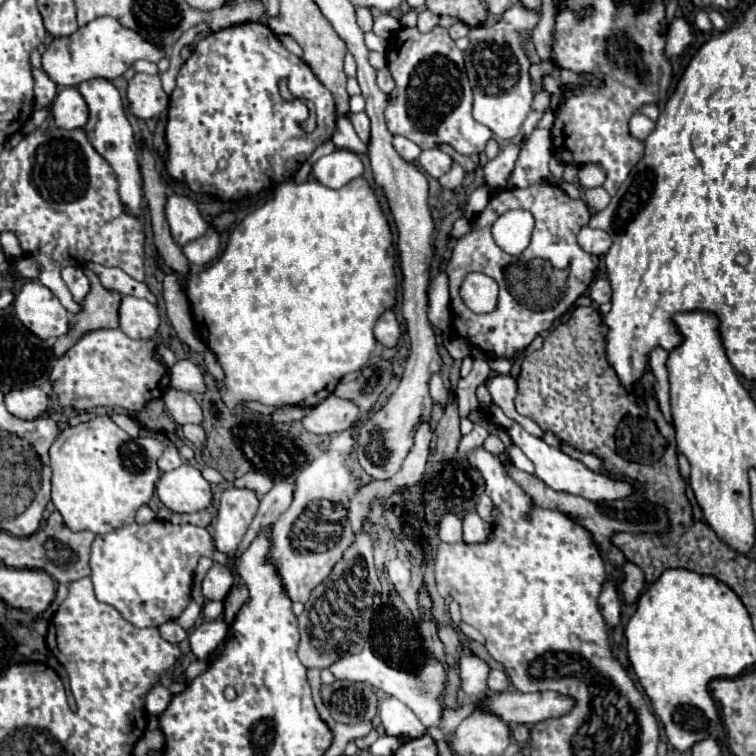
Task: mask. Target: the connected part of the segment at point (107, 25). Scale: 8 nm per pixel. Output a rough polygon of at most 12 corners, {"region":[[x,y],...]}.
{"region":[[114,17],[52,39],[42,69],[56,85],[116,79],[166,47]]}

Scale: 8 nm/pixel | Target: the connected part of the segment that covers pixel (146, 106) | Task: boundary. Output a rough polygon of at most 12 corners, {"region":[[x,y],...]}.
{"region":[[136,73],[128,83],[132,115],[158,117],[168,95],[156,75]]}

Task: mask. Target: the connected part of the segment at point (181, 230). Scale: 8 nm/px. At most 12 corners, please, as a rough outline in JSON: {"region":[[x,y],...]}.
{"region":[[168,195],[166,219],[180,247],[208,231],[198,207]]}

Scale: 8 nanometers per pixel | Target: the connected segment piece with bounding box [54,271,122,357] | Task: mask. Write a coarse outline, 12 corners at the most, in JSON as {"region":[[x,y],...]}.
{"region":[[88,271],[92,289],[68,335],[54,343],[64,355],[84,333],[118,327],[122,295],[104,289]]}

